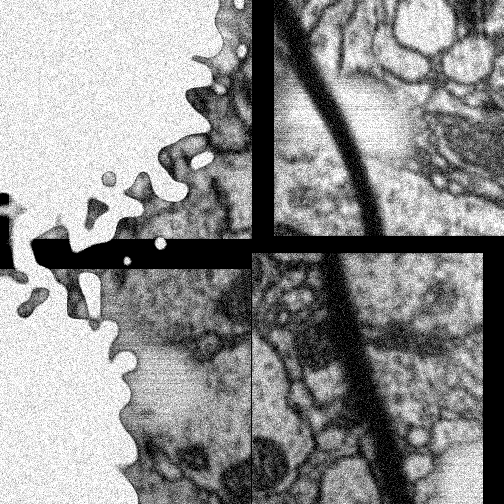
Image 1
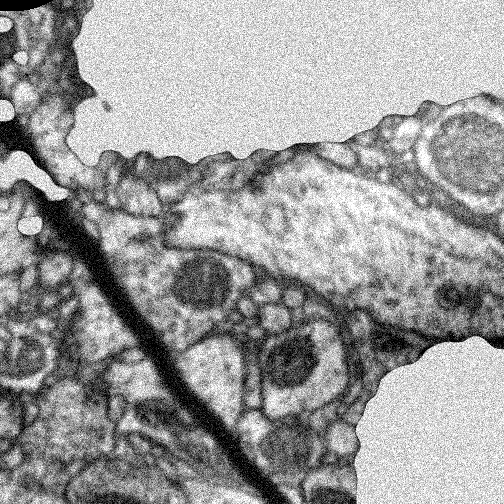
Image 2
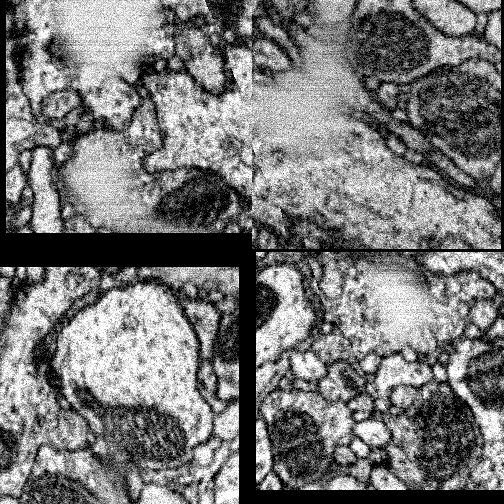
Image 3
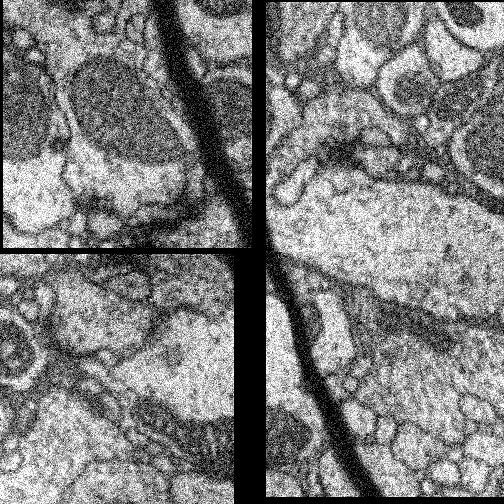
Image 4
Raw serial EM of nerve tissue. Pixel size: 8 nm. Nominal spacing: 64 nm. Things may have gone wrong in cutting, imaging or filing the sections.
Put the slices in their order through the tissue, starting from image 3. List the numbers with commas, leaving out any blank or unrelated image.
3, 1, 2, 4

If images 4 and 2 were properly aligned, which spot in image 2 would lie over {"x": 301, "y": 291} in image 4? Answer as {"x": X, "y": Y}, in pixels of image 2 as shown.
{"x": 299, "y": 318}

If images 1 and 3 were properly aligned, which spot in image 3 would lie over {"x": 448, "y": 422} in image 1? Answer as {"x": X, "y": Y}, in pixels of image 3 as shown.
{"x": 405, "y": 361}

